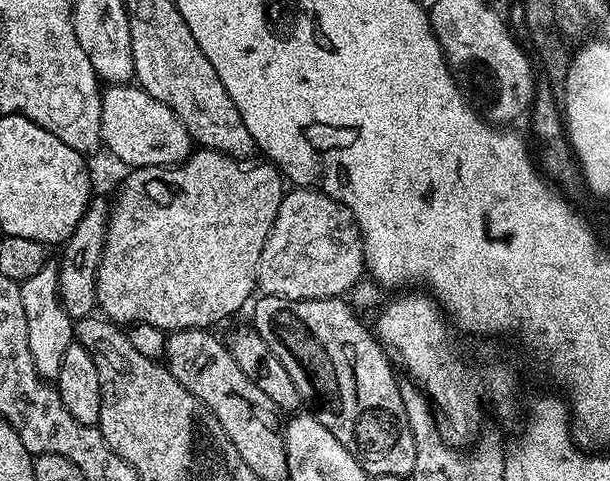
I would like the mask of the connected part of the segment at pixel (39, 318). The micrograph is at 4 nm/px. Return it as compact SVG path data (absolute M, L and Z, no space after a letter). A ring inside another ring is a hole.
M48 261L34 277L20 284L22 310L26 313L26 341L30 345L30 357L34 357L34 369L42 378L55 381L62 369L62 356L74 342L74 320L66 313L60 300L58 277L60 268L55 262Z

